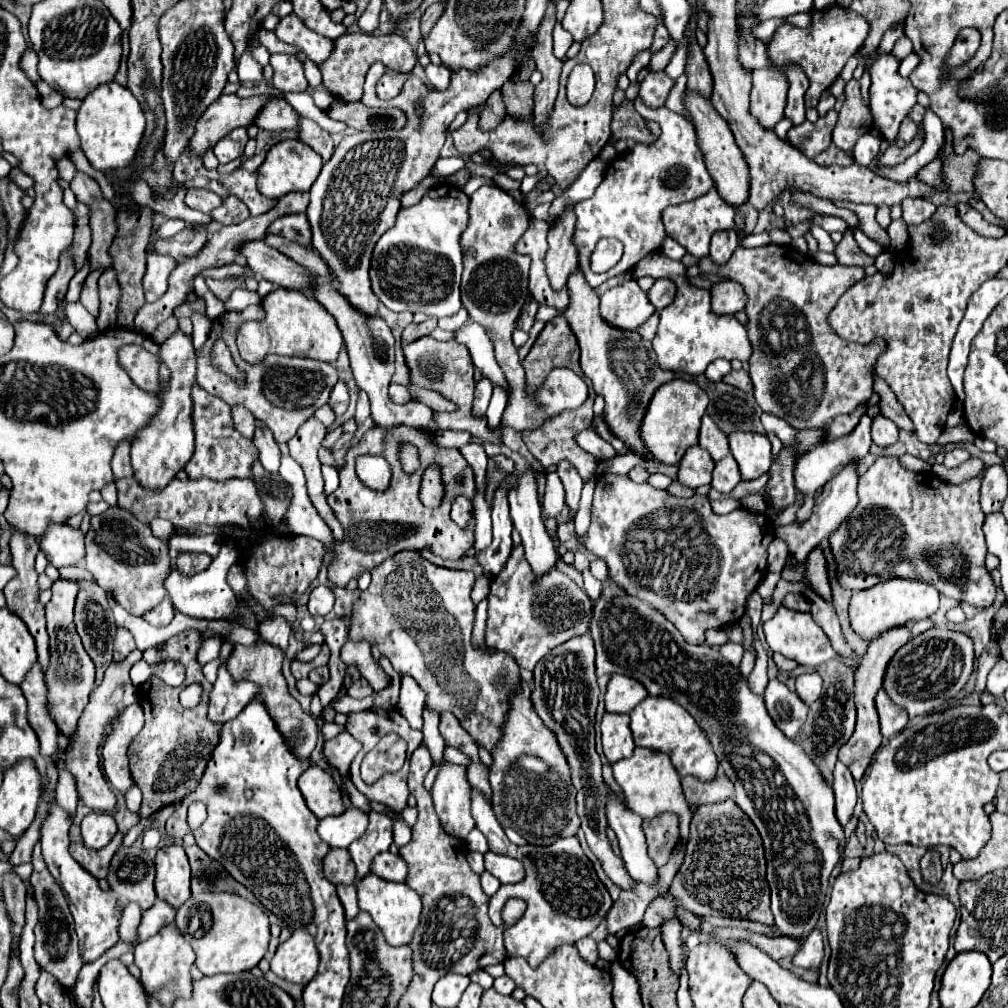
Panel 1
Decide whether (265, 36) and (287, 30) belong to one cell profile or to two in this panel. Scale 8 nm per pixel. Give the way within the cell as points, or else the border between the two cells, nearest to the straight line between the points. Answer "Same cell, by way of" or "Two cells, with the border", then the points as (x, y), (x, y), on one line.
Two cells, with the border (274, 31), (276, 37), (278, 37), (280, 41), (293, 45), (294, 47), (299, 47), (301, 51)

